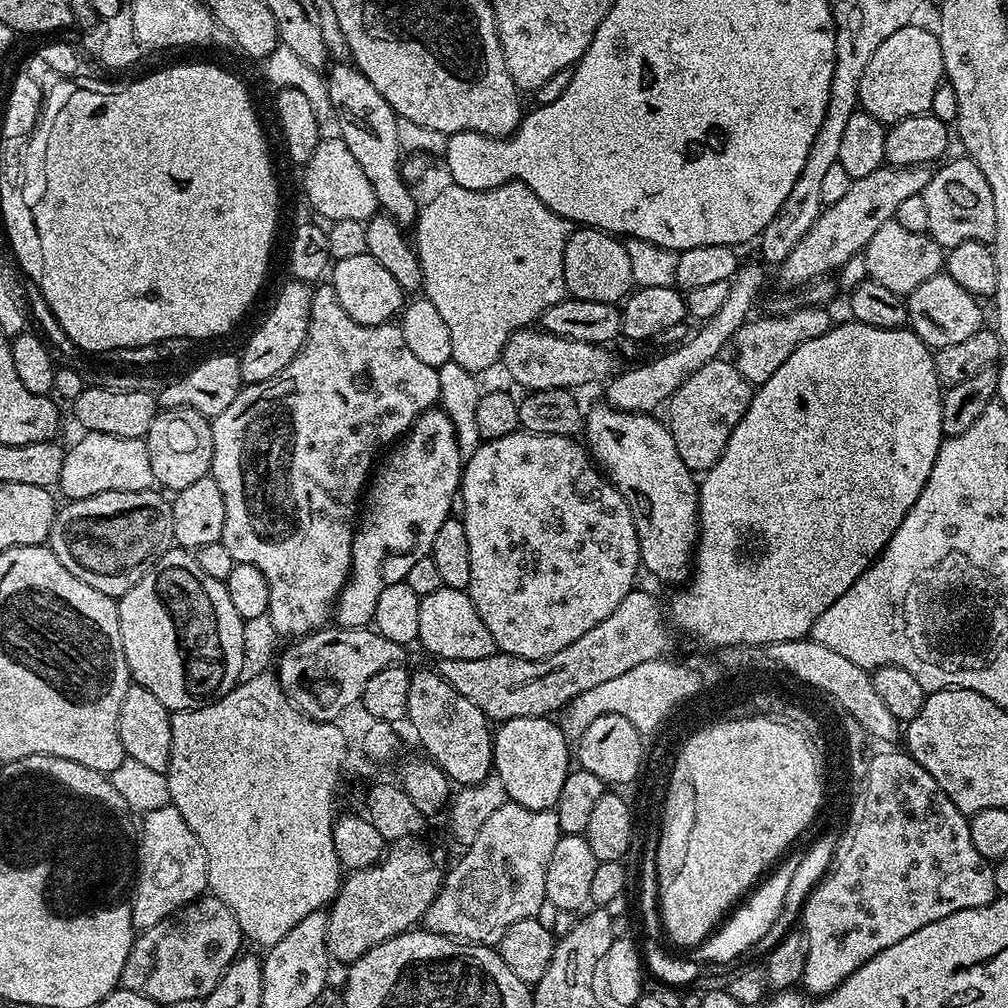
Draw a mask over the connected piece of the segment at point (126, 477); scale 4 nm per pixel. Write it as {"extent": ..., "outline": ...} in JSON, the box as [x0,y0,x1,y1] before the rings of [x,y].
{"extent":[58,431,156,501],"outline":[[[85,431],[84,437],[64,453],[58,491],[65,501],[90,498],[107,492],[146,492],[156,484],[150,470],[149,450],[141,438],[118,438],[114,434]]]}

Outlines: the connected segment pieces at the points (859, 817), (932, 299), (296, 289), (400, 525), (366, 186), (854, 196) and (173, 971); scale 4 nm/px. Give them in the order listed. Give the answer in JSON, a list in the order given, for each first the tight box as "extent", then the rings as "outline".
[{"extent":[802,751,998,997],"outline":[[[907,751],[880,752],[868,760],[863,801],[858,810],[847,813],[846,820],[848,825],[836,840],[831,865],[802,909],[806,946],[802,988],[813,997],[833,992],[854,970],[914,930],[922,930],[922,926],[930,926],[930,922],[938,922],[938,918],[960,908],[986,906],[998,896],[993,865],[974,850],[969,817],[956,809],[946,798],[946,790]]]},{"extent":[906,274,985,350],"outline":[[[941,274],[928,278],[906,297],[908,306],[908,324],[917,338],[929,348],[935,350],[954,346],[957,342],[966,342],[970,334],[985,327],[984,312],[980,309],[981,301],[971,296],[954,278]]]},{"extent":[239,279,313,384],"outline":[[[289,279],[288,285],[276,296],[272,313],[260,324],[260,329],[244,344],[244,353],[239,353],[240,378],[244,384],[257,384],[273,378],[304,349],[310,327],[310,308],[313,289],[303,280]]]},{"extent":[334,406,462,628],"outline":[[[433,406],[427,412],[420,413],[403,439],[387,456],[388,461],[375,469],[367,485],[366,507],[352,538],[352,571],[349,572],[344,589],[337,596],[334,605],[335,623],[342,628],[362,628],[373,623],[372,615],[378,606],[378,594],[382,594],[386,586],[403,582],[410,566],[414,566],[418,558],[431,553],[438,526],[442,526],[442,522],[446,522],[453,515],[452,503],[455,505],[458,500],[462,475],[460,447],[450,418],[439,407]]]},{"extent":[304,139,374,220],"outline":[[[339,139],[321,142],[306,166],[306,172],[308,177],[304,180],[304,188],[308,191],[308,204],[316,208],[318,215],[328,216],[332,220],[364,220],[373,215],[374,197],[370,182],[362,174],[362,166],[354,162],[354,154],[350,154]]]},{"extent":[779,164,933,289],"outline":[[[916,164],[912,168],[881,166],[874,170],[874,174],[853,180],[850,190],[846,190],[846,198],[827,205],[816,219],[815,226],[779,265],[781,282],[788,288],[803,289],[827,277],[824,276],[827,272],[835,273],[851,256],[861,255],[870,238],[878,234],[885,222],[894,219],[900,203],[923,193],[932,173],[933,169],[923,164]]]},{"extent":[121,894,244,1006],"outline":[[[206,894],[168,915],[157,925],[145,929],[133,939],[130,954],[123,966],[121,987],[149,997],[160,1006],[170,1006],[189,998],[204,999],[215,990],[222,974],[239,956],[243,949],[242,942],[244,943],[244,935],[233,912],[216,896]]]}]

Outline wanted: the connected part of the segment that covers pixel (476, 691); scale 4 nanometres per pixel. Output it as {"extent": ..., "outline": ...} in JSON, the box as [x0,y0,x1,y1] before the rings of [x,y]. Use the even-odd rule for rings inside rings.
{"extent":[438,590,668,721],"outline":[[[633,590],[618,602],[610,618],[602,618],[602,622],[598,622],[594,630],[586,630],[578,642],[570,642],[566,650],[558,650],[558,654],[545,660],[527,660],[497,651],[496,655],[486,658],[441,660],[438,671],[462,698],[470,698],[489,721],[551,717],[593,686],[610,682],[610,678],[618,678],[618,674],[626,674],[626,670],[634,670],[634,666],[642,666],[642,662],[661,659],[668,648],[667,627],[662,604],[648,592]]]}

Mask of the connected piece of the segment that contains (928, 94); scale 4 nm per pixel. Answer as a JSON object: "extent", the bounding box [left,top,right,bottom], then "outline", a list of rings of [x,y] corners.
{"extent":[859,22,945,126],"outline":[[[913,22],[902,30],[894,30],[894,34],[890,34],[890,38],[886,38],[886,42],[882,42],[878,50],[874,50],[874,58],[866,62],[866,70],[862,74],[859,107],[881,120],[885,126],[897,124],[902,118],[931,113],[934,90],[938,90],[945,79],[940,40],[931,27],[919,28],[918,25],[919,23]]]}

